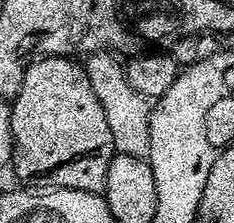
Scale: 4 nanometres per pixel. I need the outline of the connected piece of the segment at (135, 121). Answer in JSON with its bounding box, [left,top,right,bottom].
[84,51,151,158]

